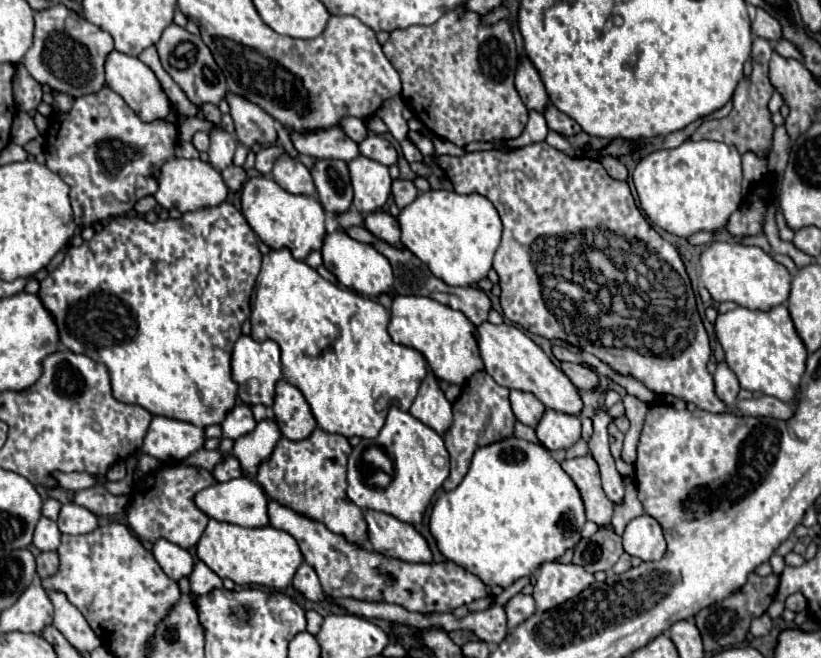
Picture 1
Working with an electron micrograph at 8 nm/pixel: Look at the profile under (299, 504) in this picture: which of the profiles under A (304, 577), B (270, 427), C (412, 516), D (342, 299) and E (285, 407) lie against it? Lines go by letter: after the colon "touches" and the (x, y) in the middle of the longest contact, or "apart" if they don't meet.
A: apart
B: touches (267, 457)
C: touches (346, 484)
D: touches (332, 432)
E: touches (301, 439)

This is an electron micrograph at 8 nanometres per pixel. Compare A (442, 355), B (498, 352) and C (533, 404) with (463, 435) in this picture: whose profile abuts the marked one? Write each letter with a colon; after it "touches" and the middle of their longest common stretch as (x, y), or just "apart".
A: touches (471, 376)
B: touches (495, 380)
C: touches (511, 407)

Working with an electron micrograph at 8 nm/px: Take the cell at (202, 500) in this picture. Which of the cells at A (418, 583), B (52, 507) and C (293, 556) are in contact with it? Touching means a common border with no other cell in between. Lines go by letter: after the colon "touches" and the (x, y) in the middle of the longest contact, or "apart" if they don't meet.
A: touches (268, 513)
B: apart
C: touches (238, 524)

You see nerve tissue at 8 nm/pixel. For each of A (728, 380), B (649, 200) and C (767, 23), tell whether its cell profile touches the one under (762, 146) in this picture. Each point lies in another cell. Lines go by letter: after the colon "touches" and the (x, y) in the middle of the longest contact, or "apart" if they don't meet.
A: apart
B: touches (719, 142)
C: touches (762, 38)

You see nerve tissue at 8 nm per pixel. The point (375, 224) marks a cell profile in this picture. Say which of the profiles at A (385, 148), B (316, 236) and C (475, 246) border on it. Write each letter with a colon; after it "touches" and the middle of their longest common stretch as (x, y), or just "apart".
A: apart
B: apart
C: touches (400, 233)

